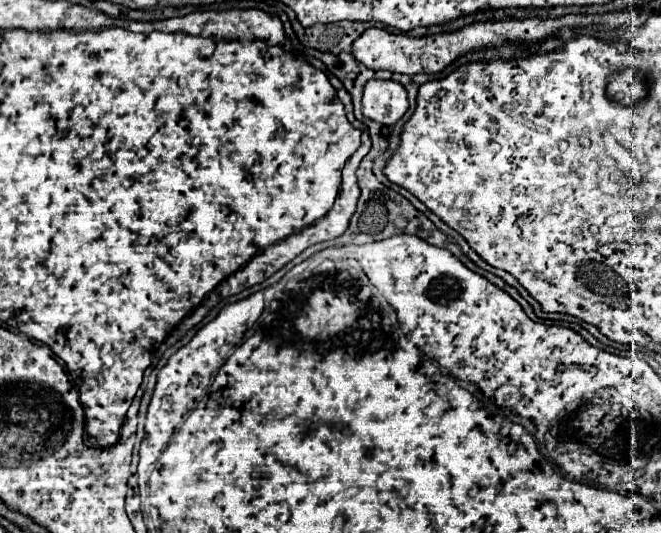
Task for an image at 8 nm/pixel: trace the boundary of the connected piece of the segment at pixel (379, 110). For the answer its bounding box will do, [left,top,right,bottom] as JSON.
[363,79,409,123]

